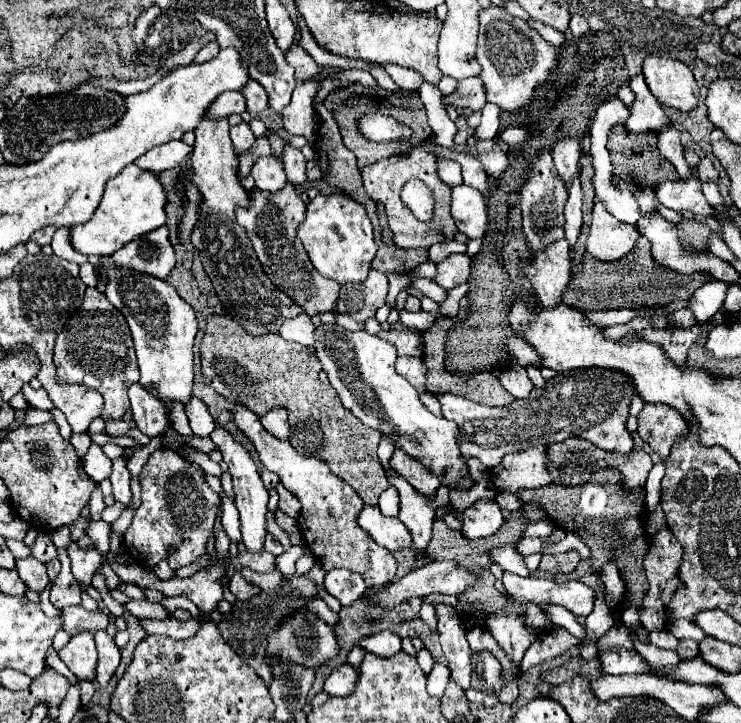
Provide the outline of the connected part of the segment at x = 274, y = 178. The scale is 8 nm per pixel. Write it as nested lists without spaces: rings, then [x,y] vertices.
[[[264,156],[256,160],[252,166],[252,178],[256,180],[256,188],[268,190],[268,192],[276,192],[286,184],[282,162],[274,156]]]

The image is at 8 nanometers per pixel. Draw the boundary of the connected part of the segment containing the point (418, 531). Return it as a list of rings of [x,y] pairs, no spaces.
[[[384,464],[382,468],[386,472],[388,482],[400,494],[398,518],[410,530],[416,554],[420,554],[420,552],[424,552],[424,548],[428,546],[428,540],[432,536],[432,522],[436,518],[436,508],[450,504],[450,498],[448,498],[450,490],[446,486],[440,486],[434,496],[424,496],[424,494],[416,492],[414,488],[410,488],[408,480],[404,476],[400,476],[398,472],[394,472],[394,468],[390,464]]]

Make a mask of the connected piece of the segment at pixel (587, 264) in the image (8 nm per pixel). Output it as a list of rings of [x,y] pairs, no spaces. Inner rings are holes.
[[[640,236],[638,244],[624,258],[614,262],[604,262],[594,256],[584,256],[582,272],[574,274],[570,288],[570,306],[586,312],[586,310],[612,310],[612,308],[642,308],[642,306],[662,306],[674,300],[690,298],[704,282],[710,282],[708,272],[694,274],[676,274],[670,268],[658,266],[650,254],[650,242],[646,236]],[[642,288],[642,290],[640,290]],[[664,288],[664,294],[658,290]]]

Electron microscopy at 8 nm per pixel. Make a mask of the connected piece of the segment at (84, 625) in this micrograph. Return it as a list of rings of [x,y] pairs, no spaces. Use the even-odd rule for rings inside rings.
[[[82,606],[64,608],[60,614],[60,620],[62,620],[62,630],[70,634],[78,634],[82,630],[98,632],[108,626],[108,616],[104,612],[88,612]]]

